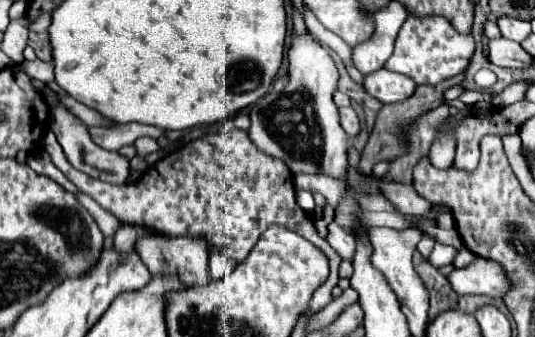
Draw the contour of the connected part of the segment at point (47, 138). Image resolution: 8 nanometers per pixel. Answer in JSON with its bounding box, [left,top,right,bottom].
[40,129,340,313]

